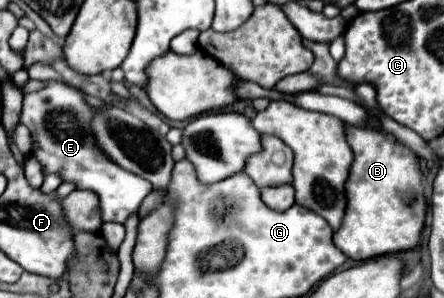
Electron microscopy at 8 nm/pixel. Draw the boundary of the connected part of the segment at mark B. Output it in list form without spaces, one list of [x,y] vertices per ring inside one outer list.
[[[374,118],[372,128],[348,126],[348,144],[354,152],[354,164],[346,180],[348,208],[334,244],[352,260],[370,260],[386,254],[418,248],[426,218],[426,200],[420,186],[422,172],[412,150],[386,134]]]

